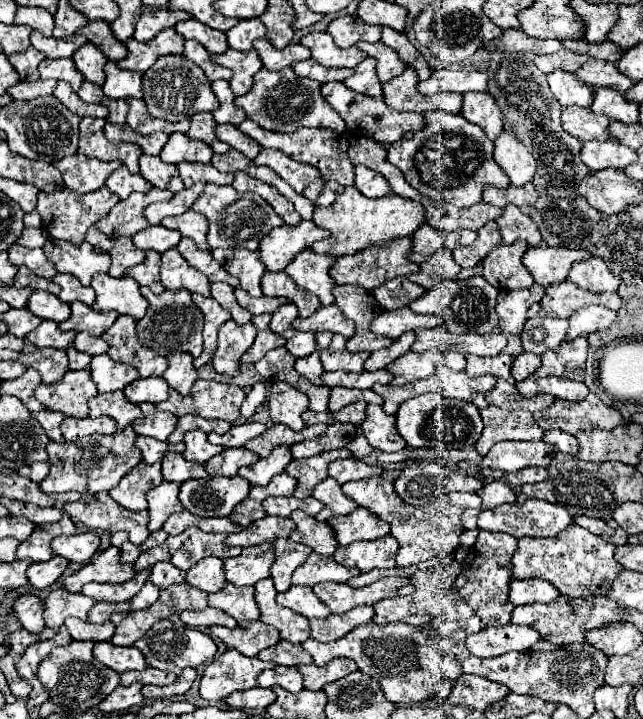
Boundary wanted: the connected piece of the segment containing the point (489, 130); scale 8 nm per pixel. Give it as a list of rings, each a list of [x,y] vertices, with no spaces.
[[[465,93],[465,103],[463,103],[463,117],[475,125],[479,125],[491,141],[499,137],[503,131],[505,115],[497,107],[497,101],[493,99],[491,93]]]

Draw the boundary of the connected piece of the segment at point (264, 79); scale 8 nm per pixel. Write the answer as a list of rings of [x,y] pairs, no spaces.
[[[265,67],[259,69],[259,73],[255,75],[253,89],[247,95],[237,97],[235,103],[247,113],[249,119],[253,119],[255,123],[269,131],[289,133],[299,127],[327,127],[345,133],[343,119],[339,119],[339,115],[335,115],[335,111],[331,111],[331,107],[323,103],[321,85],[311,79],[297,77],[291,67],[283,71],[269,71]]]

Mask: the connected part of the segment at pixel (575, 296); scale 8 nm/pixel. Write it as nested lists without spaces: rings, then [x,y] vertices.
[[[569,279],[559,285],[547,287],[545,297],[541,299],[541,307],[545,309],[545,313],[549,317],[559,317],[559,319],[569,319],[573,313],[577,313],[581,307],[587,307],[587,305],[603,305],[607,309],[619,311],[621,299],[617,293],[585,291],[575,283],[571,283]]]

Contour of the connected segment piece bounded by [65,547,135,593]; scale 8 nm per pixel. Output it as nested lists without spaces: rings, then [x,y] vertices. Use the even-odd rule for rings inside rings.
[[[109,547],[103,553],[95,555],[91,563],[87,563],[81,571],[73,573],[65,579],[65,589],[71,593],[79,593],[85,583],[97,581],[97,583],[125,583],[133,579],[135,571],[131,563],[119,561],[121,551],[117,547]]]

